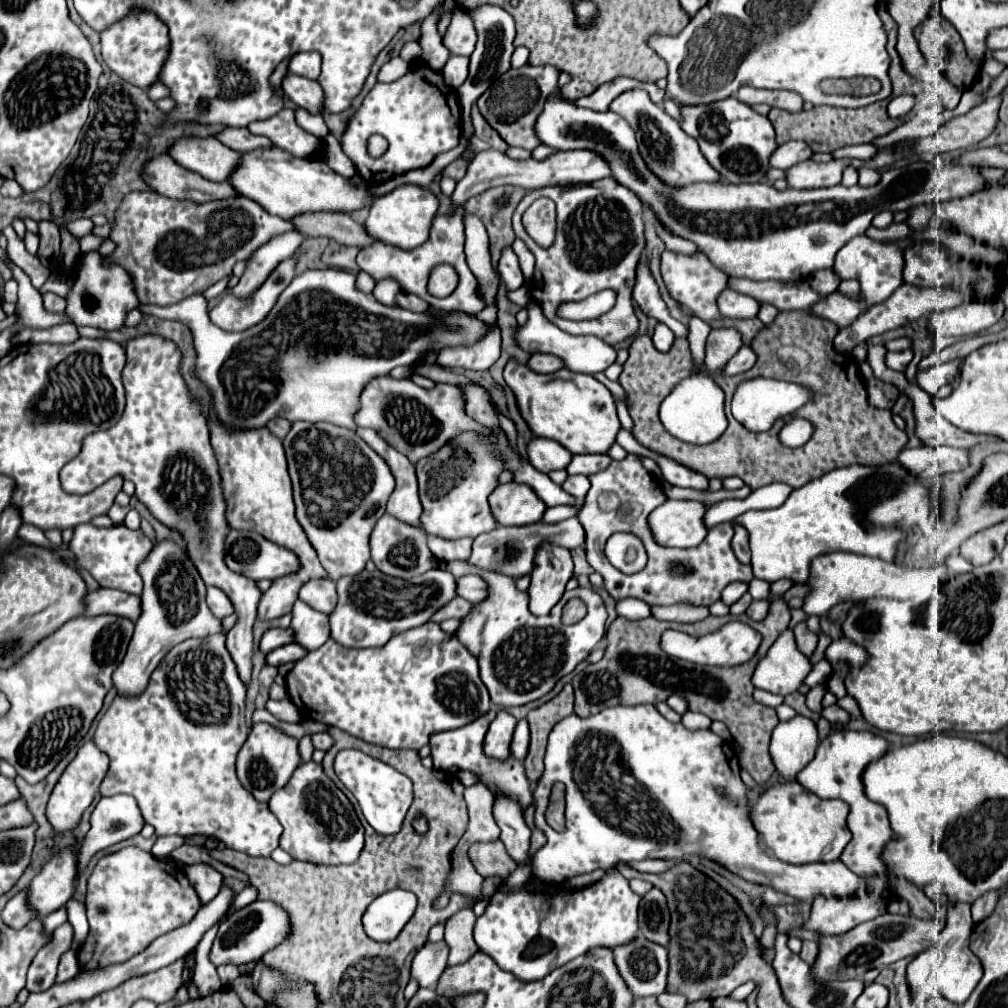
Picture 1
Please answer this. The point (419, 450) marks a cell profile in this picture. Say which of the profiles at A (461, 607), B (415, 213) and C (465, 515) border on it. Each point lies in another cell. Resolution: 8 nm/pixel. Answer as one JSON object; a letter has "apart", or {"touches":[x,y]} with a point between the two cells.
{"A":"apart","B":"apart","C":{"touches":[446,442]}}

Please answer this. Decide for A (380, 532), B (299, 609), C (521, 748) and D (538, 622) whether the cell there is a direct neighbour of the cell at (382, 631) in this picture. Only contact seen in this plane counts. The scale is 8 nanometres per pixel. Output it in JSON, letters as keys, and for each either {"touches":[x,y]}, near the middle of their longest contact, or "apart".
{"A":{"touches":[403,577]},"B":{"touches":[329,626]},"C":"apart","D":{"touches":[446,570]}}

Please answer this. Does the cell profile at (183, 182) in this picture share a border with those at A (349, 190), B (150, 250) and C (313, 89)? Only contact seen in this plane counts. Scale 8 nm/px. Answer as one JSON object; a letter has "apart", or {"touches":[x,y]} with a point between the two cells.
{"A":{"touches":[234,188]},"B":{"touches":[194,201]},"C":"apart"}

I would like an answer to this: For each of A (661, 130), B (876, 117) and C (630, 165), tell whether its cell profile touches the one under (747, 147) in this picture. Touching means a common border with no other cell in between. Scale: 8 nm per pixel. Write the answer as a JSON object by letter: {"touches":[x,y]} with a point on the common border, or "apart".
{"A":{"touches":[700,150]},"B":{"touches":[774,130]},"C":{"touches":[743,183]}}

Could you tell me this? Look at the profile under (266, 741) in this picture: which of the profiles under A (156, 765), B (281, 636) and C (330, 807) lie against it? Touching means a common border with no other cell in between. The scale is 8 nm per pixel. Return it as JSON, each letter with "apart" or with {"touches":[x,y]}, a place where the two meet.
{"A":{"touches":[238,776]},"B":"apart","C":{"touches":[286,784]}}

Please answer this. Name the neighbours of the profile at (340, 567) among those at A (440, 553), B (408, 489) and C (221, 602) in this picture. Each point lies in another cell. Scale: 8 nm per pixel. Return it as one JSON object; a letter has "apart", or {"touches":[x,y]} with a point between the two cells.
{"A":"apart","B":{"touches":[392,475]},"C":"apart"}

